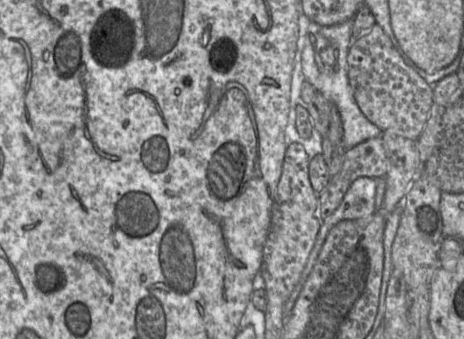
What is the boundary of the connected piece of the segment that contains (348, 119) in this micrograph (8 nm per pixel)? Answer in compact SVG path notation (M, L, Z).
M310 21L302 51L302 71L305 81L321 92L340 113L344 143L348 149L371 138L381 137L382 130L366 118L359 108L348 79L347 55L352 43L352 22L322 26Z

